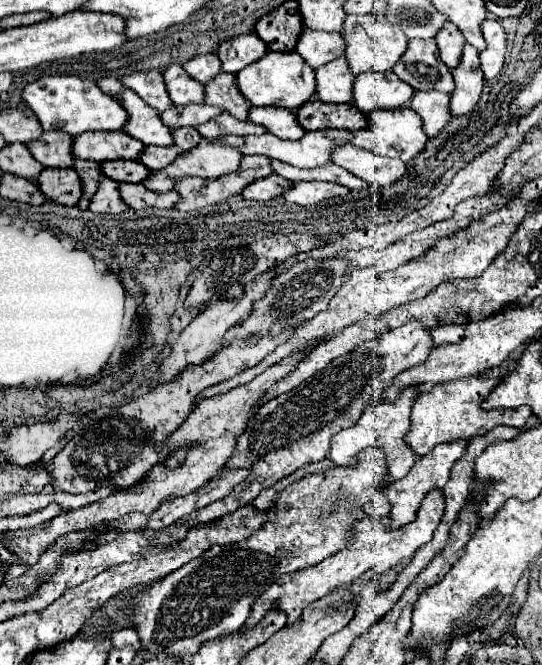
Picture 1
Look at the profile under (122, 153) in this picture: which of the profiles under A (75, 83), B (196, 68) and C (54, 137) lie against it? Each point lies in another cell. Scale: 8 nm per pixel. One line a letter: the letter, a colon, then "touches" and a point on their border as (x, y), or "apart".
A: touches (98, 130)
B: apart
C: touches (72, 150)

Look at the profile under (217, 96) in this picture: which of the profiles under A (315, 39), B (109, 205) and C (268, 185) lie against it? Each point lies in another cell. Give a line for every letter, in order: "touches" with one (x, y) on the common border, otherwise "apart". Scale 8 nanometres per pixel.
A: apart
B: apart
C: apart

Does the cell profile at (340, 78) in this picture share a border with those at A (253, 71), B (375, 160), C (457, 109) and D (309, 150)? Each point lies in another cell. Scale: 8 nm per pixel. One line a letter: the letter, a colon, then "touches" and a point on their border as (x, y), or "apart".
A: touches (314, 83)
B: apart
C: apart
D: apart

